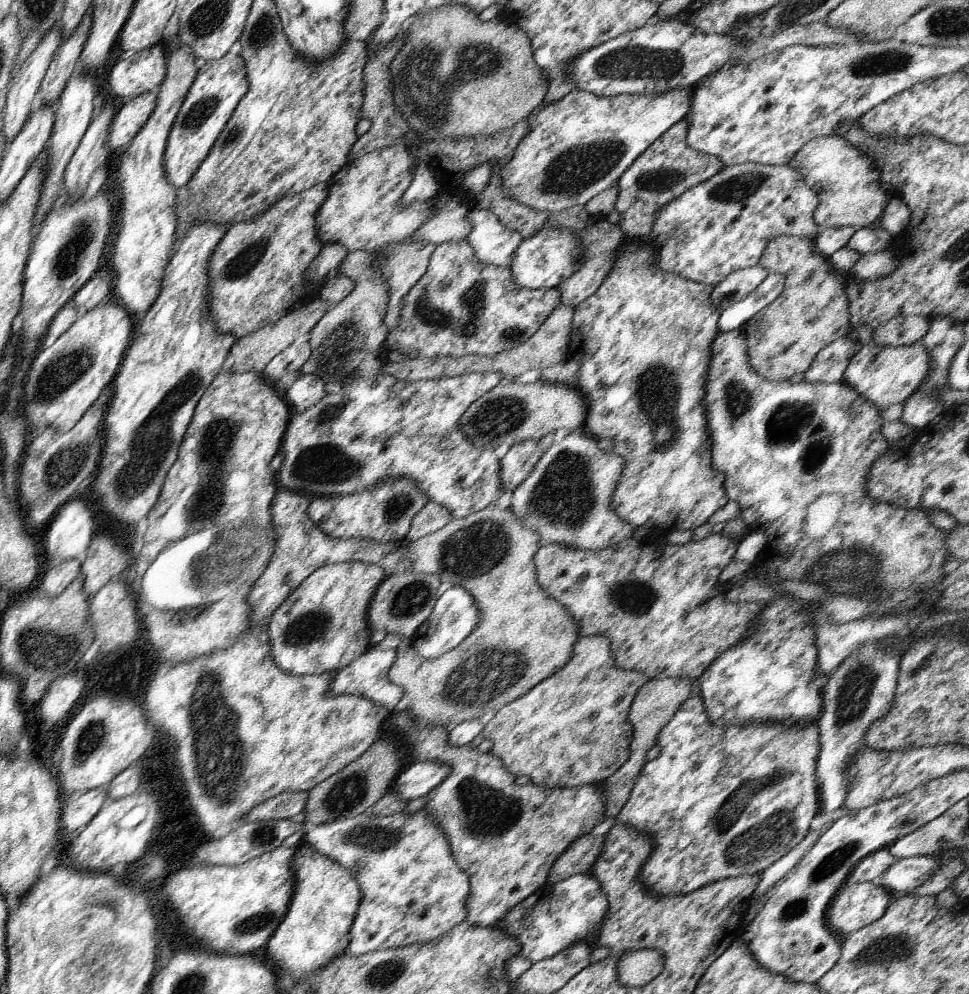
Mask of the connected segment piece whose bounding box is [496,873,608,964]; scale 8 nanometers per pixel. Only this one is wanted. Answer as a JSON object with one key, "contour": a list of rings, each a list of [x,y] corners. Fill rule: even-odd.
{"contour":[[[574,874],[529,894],[499,920],[496,928],[515,938],[523,958],[535,964],[591,936],[606,914],[607,903],[592,874]]]}

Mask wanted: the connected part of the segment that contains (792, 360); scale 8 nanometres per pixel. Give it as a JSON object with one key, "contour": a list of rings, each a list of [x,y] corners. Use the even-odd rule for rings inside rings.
{"contour":[[[781,234],[767,242],[759,257],[758,265],[768,273],[783,275],[783,290],[739,330],[745,338],[749,366],[767,382],[783,382],[805,372],[821,348],[848,332],[846,278],[835,272],[826,258],[815,254],[813,247],[811,239]]]}

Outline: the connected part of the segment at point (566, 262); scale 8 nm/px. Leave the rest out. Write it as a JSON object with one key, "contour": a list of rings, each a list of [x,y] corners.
{"contour":[[[543,228],[531,238],[522,238],[515,252],[511,254],[509,262],[509,272],[511,280],[517,286],[528,289],[553,289],[559,286],[563,280],[567,280],[577,268],[577,256],[579,256],[579,240],[573,232],[565,228]]]}

